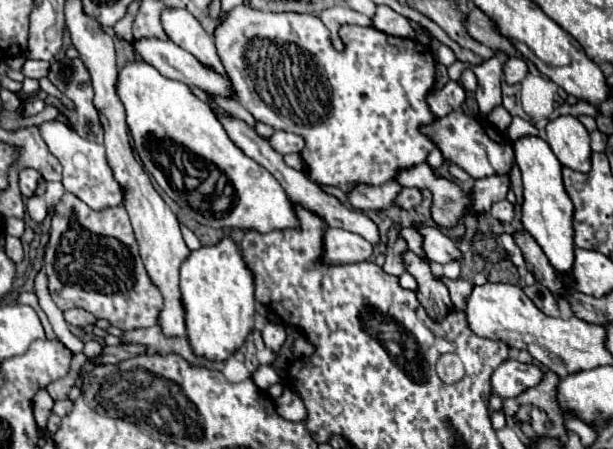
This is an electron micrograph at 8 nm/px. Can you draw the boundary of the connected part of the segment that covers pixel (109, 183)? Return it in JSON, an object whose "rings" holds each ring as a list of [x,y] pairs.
{"rings":[[[48,121],[40,125],[42,137],[50,151],[60,159],[64,167],[64,179],[62,185],[68,193],[82,199],[86,205],[90,205],[94,211],[102,211],[108,207],[122,207],[124,205],[124,189],[114,179],[114,173],[110,173],[110,165],[106,165],[106,149],[98,143],[92,143],[88,139],[82,139],[76,131],[66,127],[60,121]]]}

